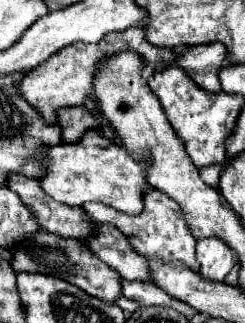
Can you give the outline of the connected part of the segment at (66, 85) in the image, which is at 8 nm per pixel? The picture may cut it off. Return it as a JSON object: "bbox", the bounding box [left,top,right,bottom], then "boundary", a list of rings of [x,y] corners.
{"bbox":[17,28,175,124],"boundary":[[[129,28],[125,32],[113,32],[113,36],[103,36],[97,44],[69,44],[69,48],[61,48],[61,52],[55,52],[45,64],[39,64],[21,78],[21,82],[17,84],[19,96],[33,104],[33,108],[43,114],[47,124],[55,124],[59,108],[81,106],[85,102],[85,96],[93,94],[93,72],[97,62],[101,62],[109,54],[115,54],[117,50],[135,50],[149,64],[157,66],[167,66],[169,60],[175,60],[175,54],[171,50],[153,48],[143,36],[143,28]]]}

